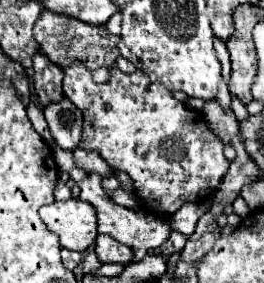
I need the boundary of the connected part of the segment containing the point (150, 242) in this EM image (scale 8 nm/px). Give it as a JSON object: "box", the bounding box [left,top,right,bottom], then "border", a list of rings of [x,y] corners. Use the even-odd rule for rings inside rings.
{"box":[54,149,170,261],"border":[[[54,149],[54,159],[56,159],[56,165],[58,165],[60,171],[66,171],[76,183],[80,183],[80,197],[78,197],[78,199],[90,203],[90,205],[96,209],[98,233],[106,233],[106,235],[114,237],[116,241],[120,241],[120,243],[124,243],[124,245],[130,245],[130,247],[136,251],[134,261],[140,261],[150,249],[160,247],[160,245],[166,241],[166,237],[170,235],[168,223],[164,223],[164,221],[158,219],[158,217],[152,217],[152,215],[146,213],[146,211],[132,211],[132,209],[126,209],[126,207],[122,207],[122,205],[116,205],[116,203],[106,195],[106,191],[104,191],[102,185],[100,185],[102,177],[98,177],[98,175],[88,175],[88,173],[84,173],[82,169],[78,169],[78,167],[74,165],[72,151]]]}

